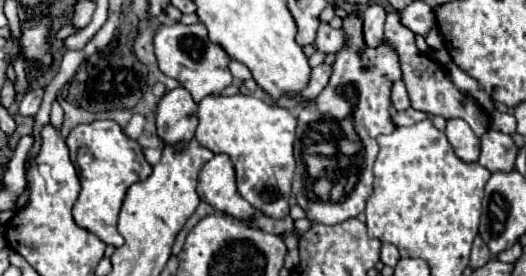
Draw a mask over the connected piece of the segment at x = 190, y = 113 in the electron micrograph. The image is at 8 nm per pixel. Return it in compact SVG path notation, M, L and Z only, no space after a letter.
M185 87L167 91L157 107L157 133L159 137L183 149L189 139L193 139L197 129L197 103Z

